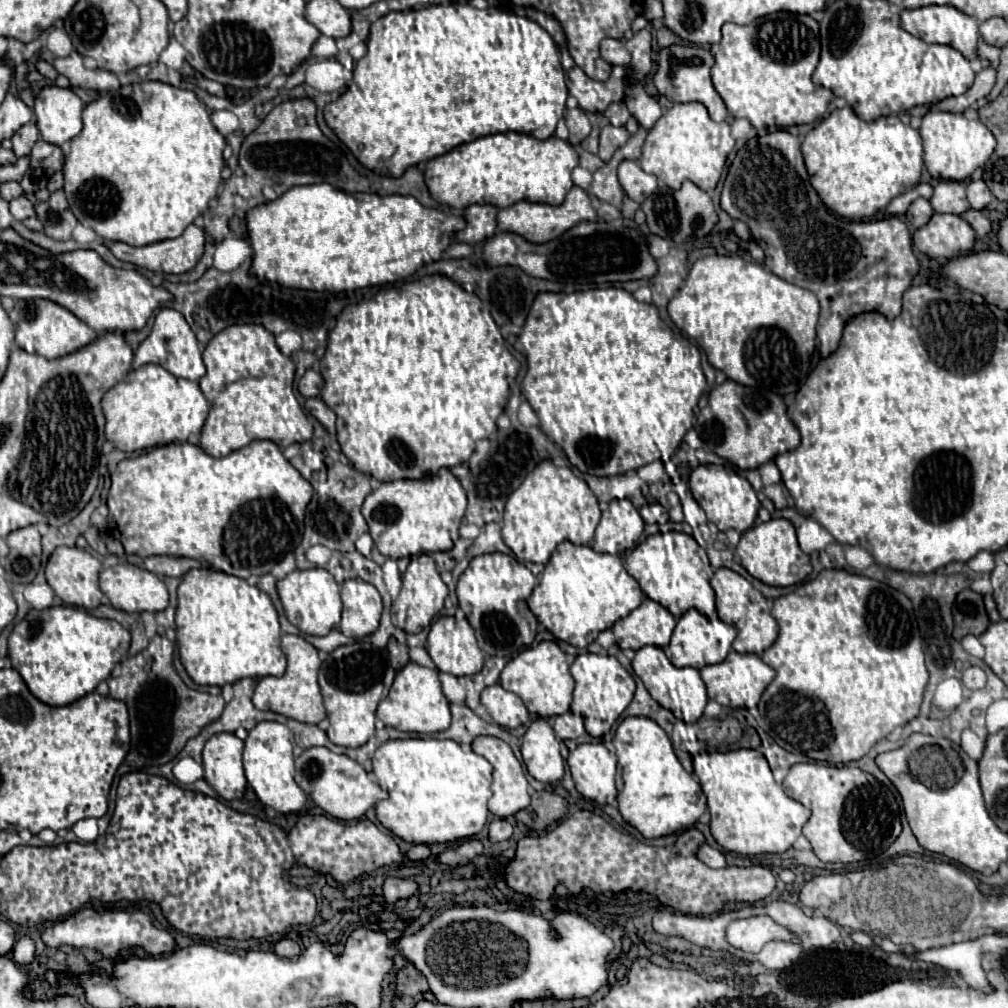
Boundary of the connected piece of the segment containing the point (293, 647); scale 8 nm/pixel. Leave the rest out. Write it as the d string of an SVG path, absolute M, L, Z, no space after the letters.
M284 634L282 636L282 652L288 658L286 672L280 678L272 678L272 676L260 678L258 686L254 690L252 702L258 710L272 710L276 714L294 718L298 722L318 724L320 720L326 718L326 710L322 704L320 686L318 686L318 670L322 664L318 658L318 650L314 646L310 646L310 642L306 642L302 636Z

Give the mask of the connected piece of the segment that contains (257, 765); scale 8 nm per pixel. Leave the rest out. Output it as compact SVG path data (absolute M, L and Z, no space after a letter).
M260 722L254 726L246 738L244 746L244 770L248 784L254 788L262 804L272 806L278 812L298 812L306 804L306 794L294 782L294 754L292 754L294 734L288 726L280 722Z

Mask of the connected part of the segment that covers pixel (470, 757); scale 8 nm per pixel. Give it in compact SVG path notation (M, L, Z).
M388 740L374 752L372 772L388 790L388 798L376 804L376 816L384 828L406 842L446 844L476 836L486 824L492 764L472 750L464 752L454 740Z

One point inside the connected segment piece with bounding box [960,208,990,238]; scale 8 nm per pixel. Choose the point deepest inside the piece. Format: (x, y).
(979, 222)

